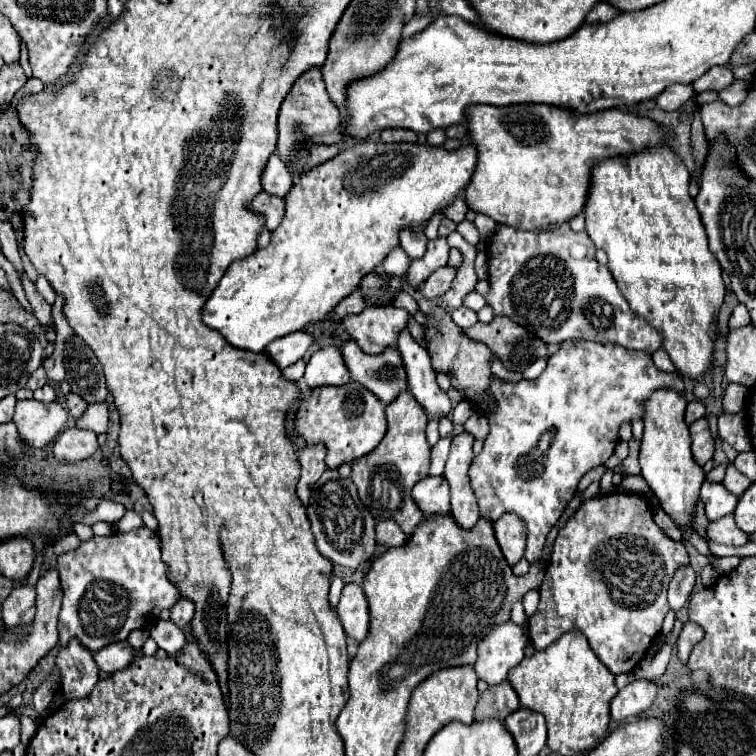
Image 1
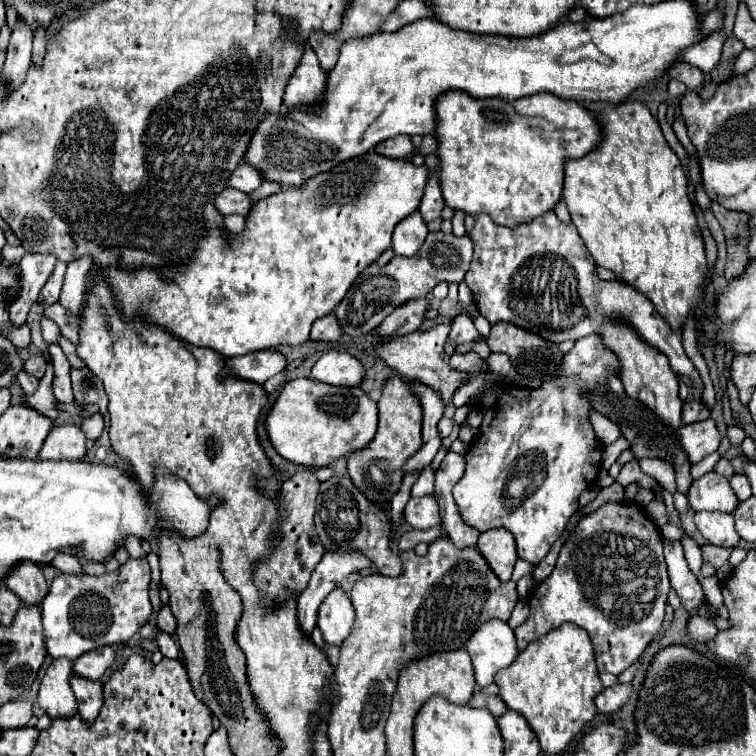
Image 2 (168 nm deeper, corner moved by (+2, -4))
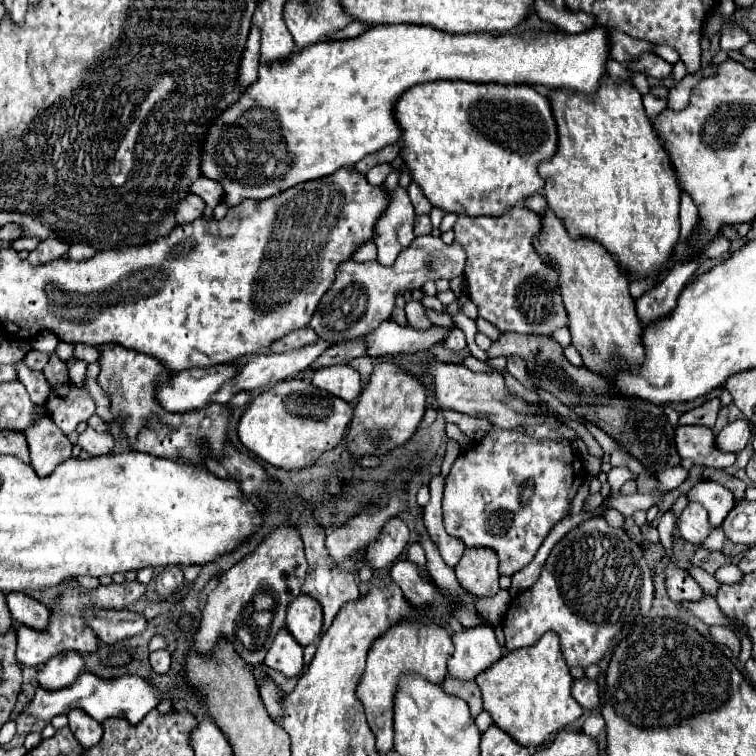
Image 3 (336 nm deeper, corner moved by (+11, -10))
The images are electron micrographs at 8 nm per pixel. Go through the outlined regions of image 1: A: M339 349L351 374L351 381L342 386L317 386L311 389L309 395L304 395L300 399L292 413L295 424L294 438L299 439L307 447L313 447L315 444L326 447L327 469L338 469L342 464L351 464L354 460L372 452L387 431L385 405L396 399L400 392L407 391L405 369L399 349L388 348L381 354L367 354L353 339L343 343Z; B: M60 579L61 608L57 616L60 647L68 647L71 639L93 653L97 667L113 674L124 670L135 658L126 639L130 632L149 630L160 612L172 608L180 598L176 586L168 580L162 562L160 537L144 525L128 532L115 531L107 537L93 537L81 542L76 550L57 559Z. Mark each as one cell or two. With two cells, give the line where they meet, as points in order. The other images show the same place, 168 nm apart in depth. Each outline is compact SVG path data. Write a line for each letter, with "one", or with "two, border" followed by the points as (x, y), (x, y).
A: two, border (351, 381), (361, 383), (385, 404)
B: two, border (125, 641), (108, 643), (93, 653)

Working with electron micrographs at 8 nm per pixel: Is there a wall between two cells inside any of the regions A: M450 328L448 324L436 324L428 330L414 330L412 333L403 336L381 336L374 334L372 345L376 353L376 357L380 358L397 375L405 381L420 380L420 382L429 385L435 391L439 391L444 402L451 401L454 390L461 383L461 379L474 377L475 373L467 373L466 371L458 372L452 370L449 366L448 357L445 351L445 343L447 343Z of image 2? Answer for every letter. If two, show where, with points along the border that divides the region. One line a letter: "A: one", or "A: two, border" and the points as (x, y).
A: one

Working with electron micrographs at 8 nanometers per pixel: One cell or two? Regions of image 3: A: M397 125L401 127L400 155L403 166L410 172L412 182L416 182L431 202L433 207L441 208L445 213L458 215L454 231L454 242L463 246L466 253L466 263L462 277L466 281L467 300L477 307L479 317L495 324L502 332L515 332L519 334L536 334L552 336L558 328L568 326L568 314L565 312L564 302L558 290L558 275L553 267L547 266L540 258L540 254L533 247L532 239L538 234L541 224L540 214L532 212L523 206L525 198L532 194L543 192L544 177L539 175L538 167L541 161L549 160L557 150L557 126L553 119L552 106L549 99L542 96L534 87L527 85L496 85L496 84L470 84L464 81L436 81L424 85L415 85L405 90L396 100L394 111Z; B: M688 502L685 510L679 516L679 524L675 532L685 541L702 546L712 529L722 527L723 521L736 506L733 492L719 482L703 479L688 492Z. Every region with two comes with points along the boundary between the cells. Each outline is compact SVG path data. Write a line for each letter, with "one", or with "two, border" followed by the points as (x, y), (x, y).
A: two, border (522, 205), (514, 205), (506, 209), (499, 216), (458, 215)
B: two, border (689, 502), (697, 501), (704, 508), (707, 512), (709, 525), (712, 528)

